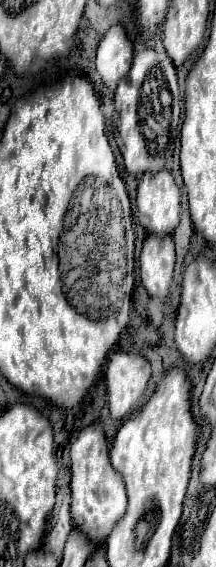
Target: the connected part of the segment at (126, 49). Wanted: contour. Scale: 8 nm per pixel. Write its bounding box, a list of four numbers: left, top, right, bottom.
[97,23,133,85]

